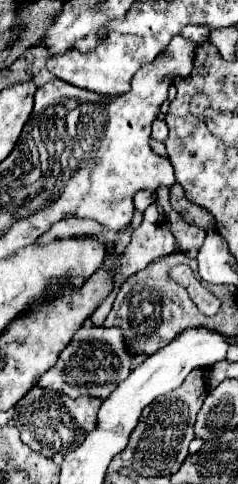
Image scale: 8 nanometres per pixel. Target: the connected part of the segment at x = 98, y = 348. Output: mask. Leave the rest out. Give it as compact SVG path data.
M85 324L77 330L77 334L73 336L73 340L67 344L67 348L61 352L57 364L47 370L39 380L37 380L37 386L39 388L47 388L47 390L59 390L59 392L65 392L67 396L71 398L79 398L79 396L97 396L97 398L107 398L115 386L117 386L117 380L109 382L109 384L69 384L67 382L67 376L71 374L71 368L75 370L101 370L101 376L107 376L107 366L111 370L117 370L117 376L127 376L131 372L131 356L129 352L125 350L125 344L123 344L123 336L121 336L121 330L119 328L103 328L103 326L91 326L91 324Z

